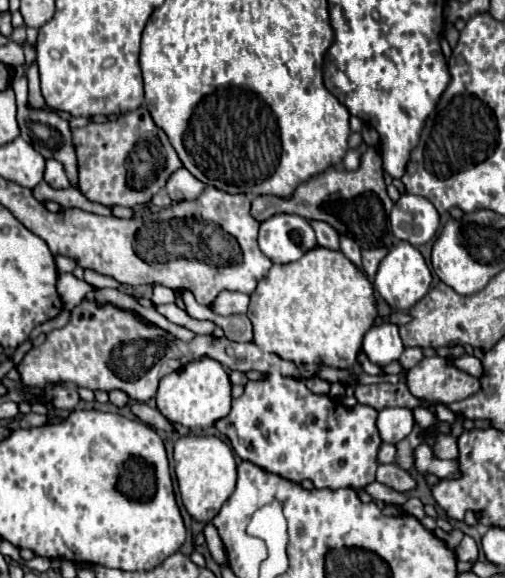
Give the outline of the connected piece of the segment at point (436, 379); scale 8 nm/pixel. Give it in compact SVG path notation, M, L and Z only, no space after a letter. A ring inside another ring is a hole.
M432 355L406 371L406 385L414 397L448 405L474 395L480 381L452 365L446 357Z

